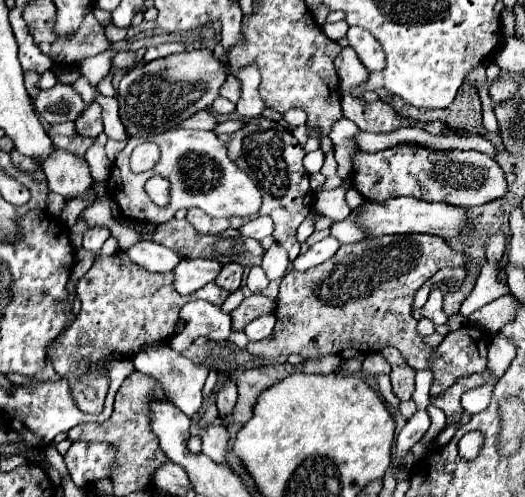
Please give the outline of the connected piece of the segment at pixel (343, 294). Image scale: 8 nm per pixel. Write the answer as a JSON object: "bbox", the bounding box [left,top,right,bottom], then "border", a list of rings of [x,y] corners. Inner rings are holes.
{"bbox":[248,234,470,370],"border":[[[410,234],[410,236],[380,236],[366,238],[362,244],[344,244],[326,264],[310,268],[306,272],[290,270],[280,282],[280,294],[276,304],[276,326],[270,338],[248,342],[248,352],[258,358],[278,358],[288,354],[300,354],[304,360],[324,358],[328,354],[340,354],[342,350],[356,348],[362,354],[380,352],[386,346],[394,346],[402,352],[406,362],[416,370],[426,370],[436,358],[434,348],[426,348],[422,336],[416,332],[416,320],[412,316],[412,298],[416,290],[432,278],[440,268],[464,266],[470,258],[458,252],[438,236]]]}

